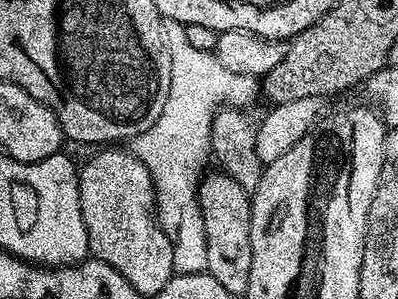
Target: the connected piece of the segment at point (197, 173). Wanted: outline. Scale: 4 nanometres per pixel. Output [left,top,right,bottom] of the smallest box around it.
[129,20,261,276]

